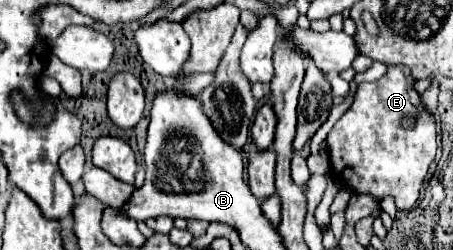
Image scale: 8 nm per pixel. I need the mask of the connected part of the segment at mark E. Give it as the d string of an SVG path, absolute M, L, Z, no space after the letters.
M387 65L387 73L373 82L362 82L357 87L351 107L341 115L327 135L329 159L333 165L333 175L341 183L351 185L357 193L373 193L377 199L391 195L397 209L405 211L415 205L419 191L431 161L437 151L437 129L431 113L425 111L419 93L413 89L413 79L405 65Z

